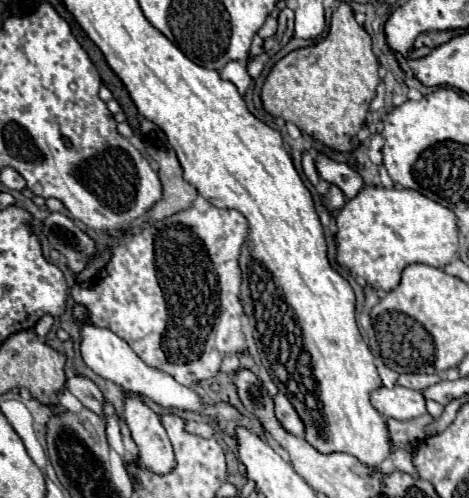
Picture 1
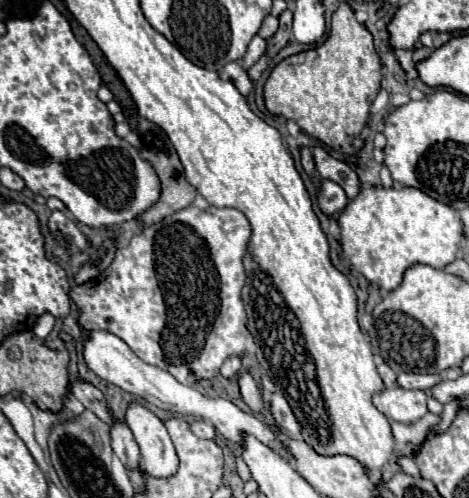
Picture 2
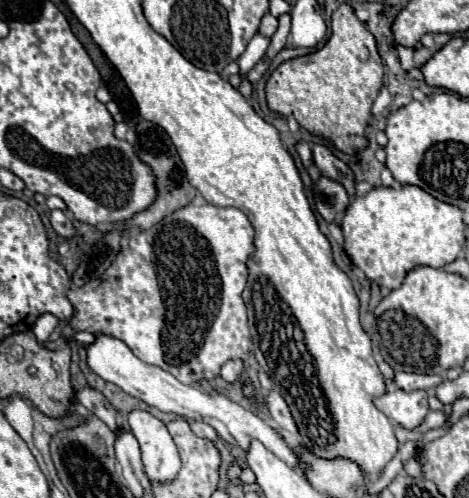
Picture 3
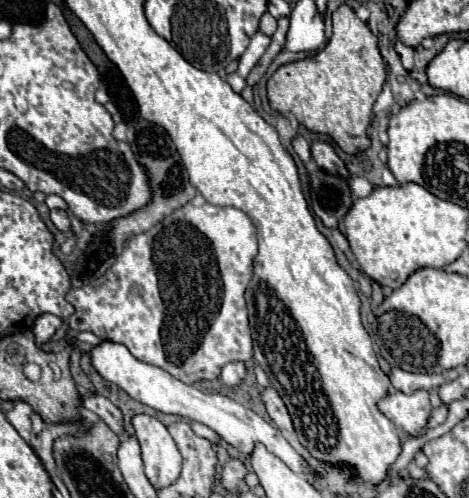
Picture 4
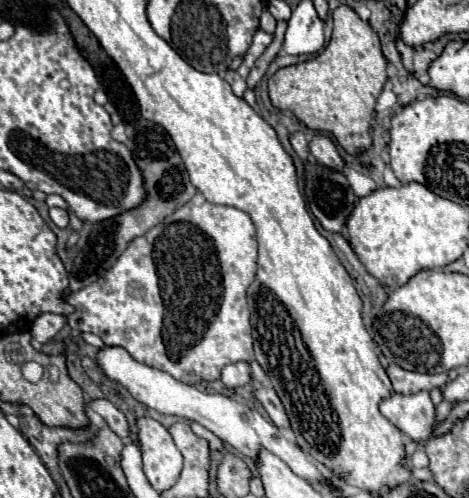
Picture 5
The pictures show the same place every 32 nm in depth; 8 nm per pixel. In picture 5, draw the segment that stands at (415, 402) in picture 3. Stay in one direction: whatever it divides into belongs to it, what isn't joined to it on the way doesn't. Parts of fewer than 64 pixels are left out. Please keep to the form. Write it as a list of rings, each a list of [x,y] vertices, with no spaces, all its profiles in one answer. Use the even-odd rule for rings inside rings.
[[[392,392],[392,396],[380,402],[380,412],[412,440],[424,442],[430,438],[434,404],[428,392],[416,392],[408,396]]]

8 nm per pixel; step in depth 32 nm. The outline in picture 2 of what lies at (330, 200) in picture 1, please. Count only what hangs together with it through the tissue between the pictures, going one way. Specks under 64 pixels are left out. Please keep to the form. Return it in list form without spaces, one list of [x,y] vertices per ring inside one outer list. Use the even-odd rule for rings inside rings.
[[[320,180],[320,190],[318,190],[318,204],[322,208],[324,214],[334,216],[338,212],[344,210],[344,206],[348,204],[348,198],[344,194],[344,190],[330,180]]]

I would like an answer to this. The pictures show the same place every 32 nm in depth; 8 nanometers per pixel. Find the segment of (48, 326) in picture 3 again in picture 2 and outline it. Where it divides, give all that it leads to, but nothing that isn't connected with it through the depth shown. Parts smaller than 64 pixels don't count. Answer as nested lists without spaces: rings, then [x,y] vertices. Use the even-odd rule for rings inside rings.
[[[44,314],[44,316],[40,316],[40,320],[38,320],[36,326],[34,326],[34,334],[36,334],[40,340],[44,340],[44,338],[50,334],[54,322],[56,322],[56,318],[54,318],[52,314]]]

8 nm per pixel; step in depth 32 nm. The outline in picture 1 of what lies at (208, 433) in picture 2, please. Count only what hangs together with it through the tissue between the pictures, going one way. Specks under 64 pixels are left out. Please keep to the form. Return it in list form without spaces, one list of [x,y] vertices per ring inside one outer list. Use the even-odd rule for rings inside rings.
[[[186,422],[186,432],[190,434],[198,434],[198,436],[204,436],[204,438],[210,438],[214,436],[214,428],[208,424],[208,422]]]

